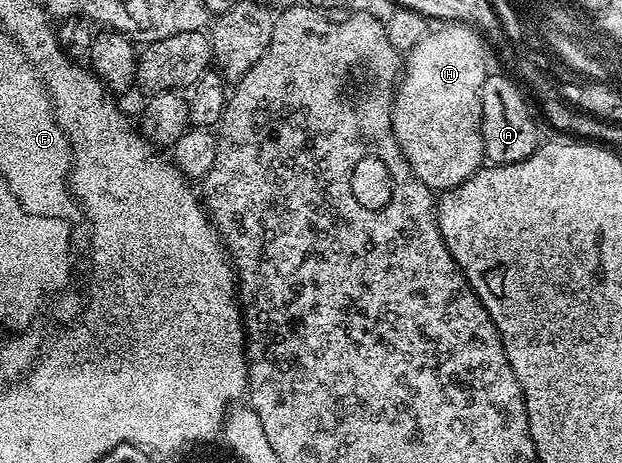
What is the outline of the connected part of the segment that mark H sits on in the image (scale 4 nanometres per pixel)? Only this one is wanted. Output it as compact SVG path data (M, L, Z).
M443 24L440 26L440 30L432 29L430 32L424 34L419 39L419 43L406 55L405 65L402 67L401 77L398 79L397 89L394 91L391 103L391 127L395 133L397 144L401 148L401 152L405 156L405 160L409 164L411 171L433 192L455 190L462 182L469 180L469 176L476 174L484 165L485 155L483 153L483 133L481 132L483 117L481 116L481 96L479 93L485 84L485 76L489 71L485 66L485 60L488 58L486 44L479 30L467 24Z

